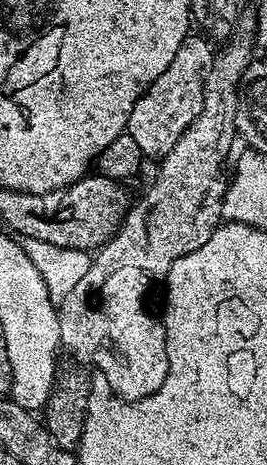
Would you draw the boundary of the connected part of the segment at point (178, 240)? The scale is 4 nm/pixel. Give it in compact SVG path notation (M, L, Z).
M234 39L223 55L222 52L215 54L198 119L184 131L167 155L161 156L158 176L139 201L139 211L125 212L118 229L97 248L88 273L58 307L63 343L66 337L84 339L88 303L94 303L94 297L104 301L104 313L114 319L114 325L120 325L120 329L116 327L120 349L116 347L114 357L128 355L124 363L114 363L112 375L116 379L104 383L123 399L143 399L166 383L170 362L166 325L160 314L160 292L166 286L166 278L175 261L192 253L192 249L200 249L223 222L222 199L226 196L227 184L218 178L222 175L222 167L227 166L228 149L232 149L238 135L238 89L250 62L250 43L246 39Z

